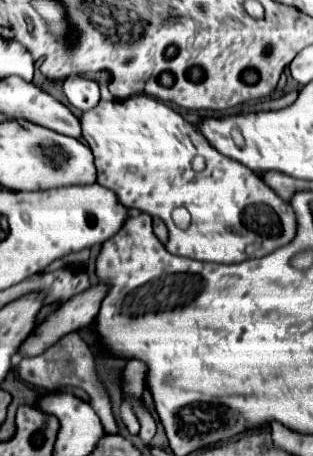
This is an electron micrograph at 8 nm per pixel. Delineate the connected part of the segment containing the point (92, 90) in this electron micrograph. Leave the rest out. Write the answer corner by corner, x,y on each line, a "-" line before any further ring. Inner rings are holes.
68,75
62,83
62,89
64,89
64,95
68,97
68,101
80,111
88,111
88,109
96,107
100,101
98,83
92,79
86,79
82,75

